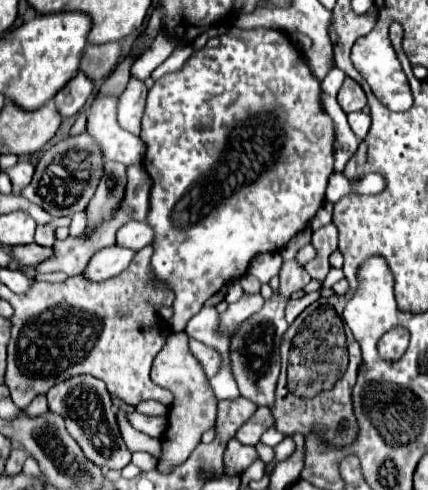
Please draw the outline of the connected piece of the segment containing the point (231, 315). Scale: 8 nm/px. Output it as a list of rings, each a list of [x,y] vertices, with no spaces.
[[[243,295],[237,303],[231,303],[229,309],[219,319],[219,331],[227,337],[233,337],[233,333],[239,329],[241,323],[245,323],[251,315],[255,315],[263,307],[261,295]]]

